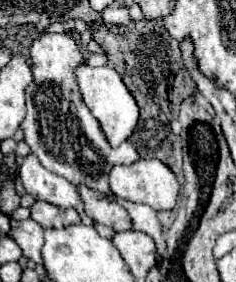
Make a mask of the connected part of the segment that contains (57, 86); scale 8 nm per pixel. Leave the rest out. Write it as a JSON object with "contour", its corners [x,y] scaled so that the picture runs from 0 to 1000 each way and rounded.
{"contour":[[[182,121],[131,156],[123,191],[148,284],[114,312],[114,411],[89,454],[131,539],[208,610],[284,631],[301,652],[369,652],[377,667],[496,709],[462,674],[462,603],[487,582],[581,574],[589,546],[547,504],[521,504],[504,525],[470,525],[419,433],[352,369],[309,262],[318,241],[352,227],[343,170],[284,121]]]}

